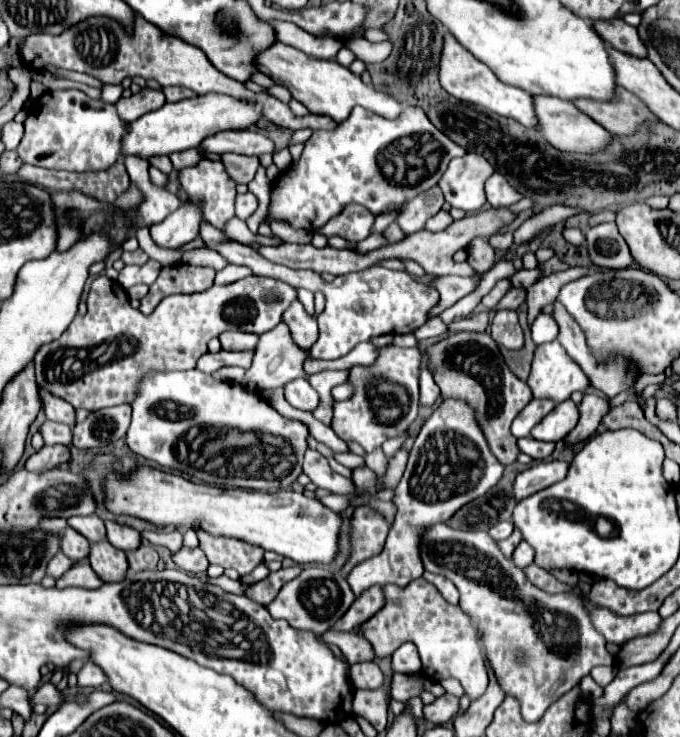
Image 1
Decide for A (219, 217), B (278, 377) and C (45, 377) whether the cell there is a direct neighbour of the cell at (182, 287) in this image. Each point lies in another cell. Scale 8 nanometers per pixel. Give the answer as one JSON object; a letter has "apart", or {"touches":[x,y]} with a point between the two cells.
{"A":"apart","B":"apart","C":{"touches":[193,293]}}

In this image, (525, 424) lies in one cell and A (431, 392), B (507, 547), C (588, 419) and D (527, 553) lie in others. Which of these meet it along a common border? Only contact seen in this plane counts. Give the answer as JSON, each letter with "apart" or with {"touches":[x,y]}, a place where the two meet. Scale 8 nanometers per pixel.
{"A":"apart","B":"apart","C":"apart","D":"apart"}

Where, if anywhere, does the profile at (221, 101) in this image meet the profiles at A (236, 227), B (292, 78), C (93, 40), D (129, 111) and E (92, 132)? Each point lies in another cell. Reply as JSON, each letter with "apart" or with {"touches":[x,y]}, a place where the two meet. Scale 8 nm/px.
{"A":"apart","B":"apart","C":{"touches":[236,98]},"D":{"touches":[146,113]},"E":{"touches":[121,140]}}

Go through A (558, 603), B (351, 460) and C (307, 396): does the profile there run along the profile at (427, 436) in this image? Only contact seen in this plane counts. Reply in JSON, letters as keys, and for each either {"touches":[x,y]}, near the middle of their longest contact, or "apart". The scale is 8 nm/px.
{"A":{"touches":[420,542]},"B":"apart","C":"apart"}

